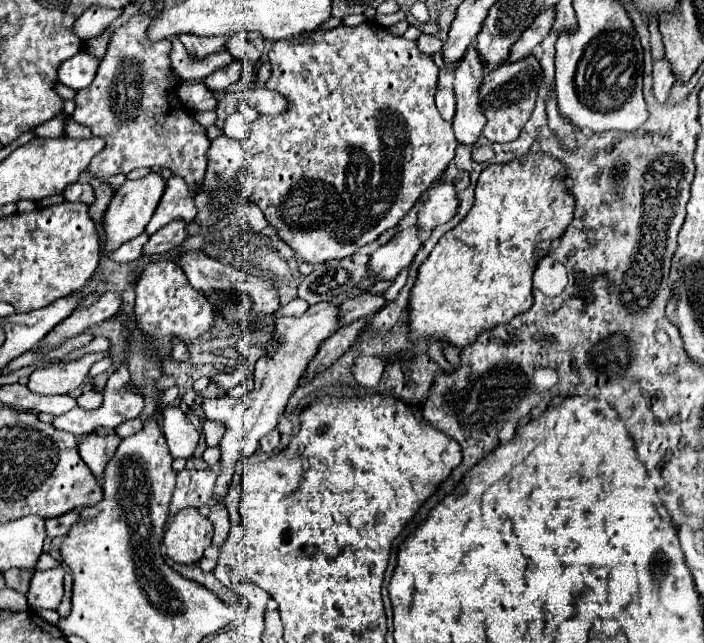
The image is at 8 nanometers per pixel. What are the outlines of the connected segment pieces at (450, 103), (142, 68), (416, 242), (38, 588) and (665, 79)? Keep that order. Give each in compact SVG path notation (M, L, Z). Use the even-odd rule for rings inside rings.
M447 86L447 88L439 88L437 94L435 94L435 104L441 112L441 116L445 120L451 122L451 116L455 114L455 98L453 98L453 88Z
M137 14L133 16L127 24L123 24L109 42L107 54L103 56L95 80L77 92L75 102L77 108L73 112L73 120L89 126L95 136L101 136L107 146L91 160L89 164L89 174L99 176L99 178L109 178L115 174L129 174L135 168L147 166L161 166L169 168L173 174L179 174L187 180L191 192L195 192L197 182L203 180L205 168L207 168L207 150L209 150L209 138L205 136L205 128L193 120L185 110L179 110L179 100L175 96L175 90L181 82L169 80L167 74L171 70L169 66L169 50L171 42L169 40L159 40L151 42L147 40L147 24L151 18L147 14Z
M417 226L399 230L387 244L371 254L371 272L375 272L379 280L395 280L397 274L411 264L421 246L423 242Z
M57 566L53 570L37 570L31 578L29 592L27 592L27 604L31 610L41 608L57 608L63 598L63 566Z
M667 58L657 60L653 64L653 92L655 92L655 98L659 102L667 100L667 92L673 86L673 82L675 82L675 74L673 74Z

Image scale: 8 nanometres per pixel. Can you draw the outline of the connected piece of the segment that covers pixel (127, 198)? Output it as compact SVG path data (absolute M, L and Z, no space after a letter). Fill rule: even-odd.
M149 172L145 178L139 178L139 180L127 180L119 190L117 194L113 196L109 208L107 208L107 216L103 218L103 224L107 224L107 248L105 248L105 254L113 252L115 248L119 248L119 244L139 236L147 222L151 220L161 196L163 196L163 188L165 188L165 178L157 172Z

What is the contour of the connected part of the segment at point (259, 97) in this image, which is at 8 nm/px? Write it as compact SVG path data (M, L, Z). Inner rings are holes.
M253 88L247 92L249 104L261 114L279 114L287 110L287 100L279 96L279 92L271 92L267 88Z

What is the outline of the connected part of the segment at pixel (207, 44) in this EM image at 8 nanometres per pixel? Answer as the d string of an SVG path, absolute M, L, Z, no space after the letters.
M179 36L179 40L183 42L183 46L187 48L191 58L205 58L209 54L215 54L219 50L223 50L227 36Z

